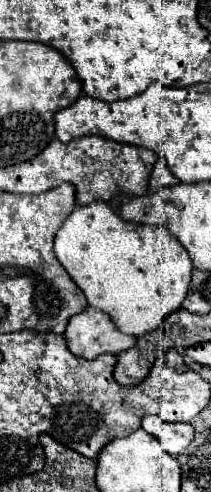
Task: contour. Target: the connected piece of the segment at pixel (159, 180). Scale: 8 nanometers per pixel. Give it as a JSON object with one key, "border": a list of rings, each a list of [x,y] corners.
{"border":[[[160,156],[156,160],[156,166],[152,170],[152,180],[150,180],[150,186],[152,188],[162,188],[162,186],[172,186],[172,184],[178,184],[180,180],[174,178],[174,174],[168,170],[166,166],[166,160]]]}

